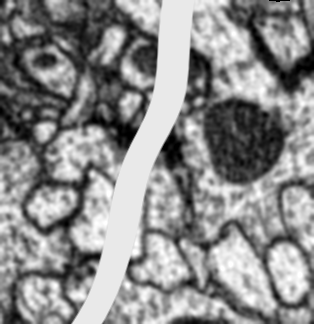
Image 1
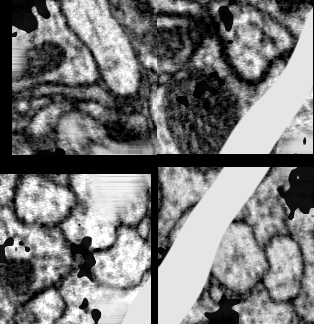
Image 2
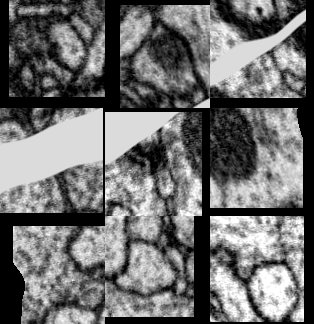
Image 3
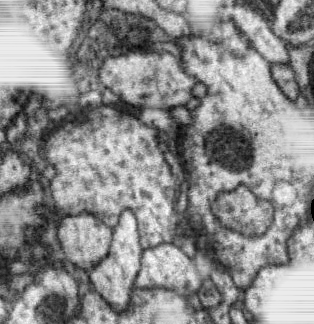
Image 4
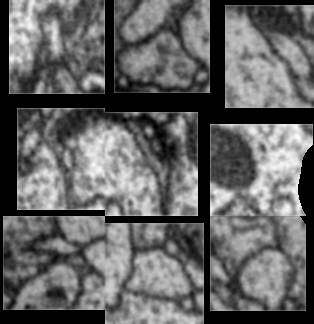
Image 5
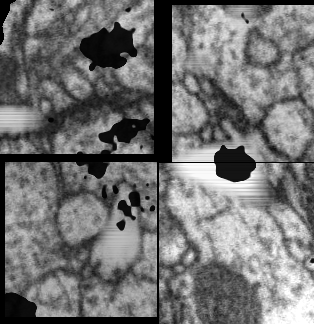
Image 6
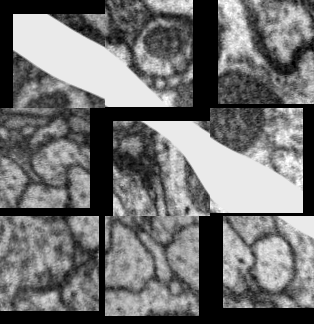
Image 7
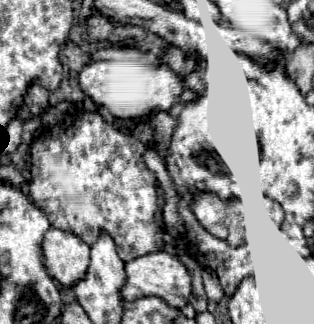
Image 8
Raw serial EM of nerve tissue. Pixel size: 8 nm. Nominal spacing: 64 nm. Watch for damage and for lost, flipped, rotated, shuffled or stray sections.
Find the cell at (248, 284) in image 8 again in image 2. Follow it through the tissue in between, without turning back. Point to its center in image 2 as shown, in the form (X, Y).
(285, 273)

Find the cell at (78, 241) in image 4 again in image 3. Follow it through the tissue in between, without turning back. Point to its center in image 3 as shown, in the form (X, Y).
(96, 244)

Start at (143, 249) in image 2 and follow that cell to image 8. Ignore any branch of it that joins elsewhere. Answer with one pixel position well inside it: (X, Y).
(160, 275)

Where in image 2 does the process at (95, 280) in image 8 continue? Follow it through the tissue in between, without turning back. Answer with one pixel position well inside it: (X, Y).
(94, 223)

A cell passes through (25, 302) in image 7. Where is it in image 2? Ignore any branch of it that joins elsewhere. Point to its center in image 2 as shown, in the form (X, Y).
(48, 307)

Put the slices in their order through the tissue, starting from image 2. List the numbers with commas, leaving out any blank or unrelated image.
2, 7, 1, 3, 6, 5, 4, 8

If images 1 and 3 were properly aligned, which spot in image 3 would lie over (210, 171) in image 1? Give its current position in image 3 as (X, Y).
(188, 176)

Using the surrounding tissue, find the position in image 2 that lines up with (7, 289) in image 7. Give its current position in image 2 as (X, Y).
(1, 284)

